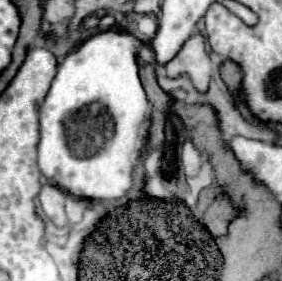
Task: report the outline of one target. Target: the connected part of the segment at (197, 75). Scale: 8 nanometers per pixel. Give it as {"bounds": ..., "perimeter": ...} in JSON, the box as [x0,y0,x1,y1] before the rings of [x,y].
{"bounds":[164,34,212,92],"perimeter":[[[194,34],[182,46],[178,56],[172,62],[168,62],[164,68],[168,78],[188,76],[200,92],[208,92],[208,84],[212,78],[212,62],[208,58],[202,34]]]}

